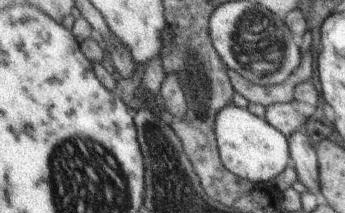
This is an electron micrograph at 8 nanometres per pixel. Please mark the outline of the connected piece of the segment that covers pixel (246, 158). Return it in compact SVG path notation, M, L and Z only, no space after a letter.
M227 105L227 108L218 112L214 129L222 165L240 179L250 183L267 182L275 178L285 166L289 166L290 150L287 150L282 133L267 124L265 119L257 118L243 108Z

